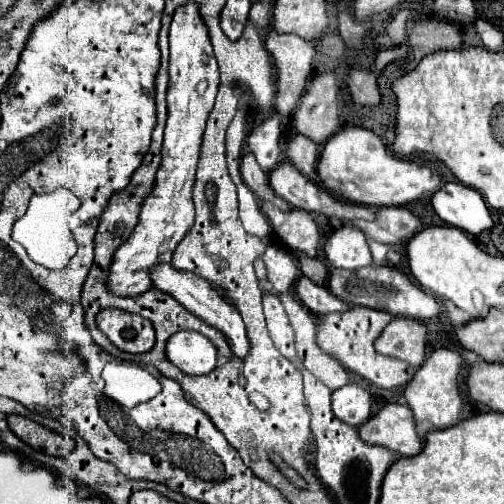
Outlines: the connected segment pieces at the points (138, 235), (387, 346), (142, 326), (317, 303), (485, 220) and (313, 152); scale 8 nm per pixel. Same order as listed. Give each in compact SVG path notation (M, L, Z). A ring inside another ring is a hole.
M191 2L175 10L169 30L169 44L171 44L169 90L167 90L169 114L161 150L163 160L157 172L155 188L151 196L147 196L143 202L137 228L113 256L113 264L109 270L109 290L117 296L139 296L147 292L153 286L151 268L163 262L171 262L175 246L185 238L185 234L195 222L193 204L195 170L199 162L201 136L207 118L213 110L219 86L219 68L205 22L201 20L199 14L199 4Z
M393 318L381 336L375 340L377 352L399 358L413 368L419 368L425 360L425 336L427 328L413 318Z
M107 308L97 314L99 330L123 352L141 354L149 352L155 344L153 324L137 314L125 310Z
M299 276L295 282L295 292L299 300L313 312L313 314L329 314L329 312L345 312L349 304L335 298L325 286L313 284L309 278Z
M449 182L441 186L431 196L431 204L443 222L461 228L473 236L493 226L481 194L459 182Z
M295 134L291 138L289 146L287 146L287 158L305 176L313 176L315 174L317 152L319 152L319 146L313 144L313 140L309 140L307 136L301 136L301 134Z

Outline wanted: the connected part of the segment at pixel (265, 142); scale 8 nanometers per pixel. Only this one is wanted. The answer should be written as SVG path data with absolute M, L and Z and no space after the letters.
M271 114L265 118L259 126L253 128L253 132L247 138L247 146L255 154L259 166L269 172L279 164L279 136L281 136L281 114Z

